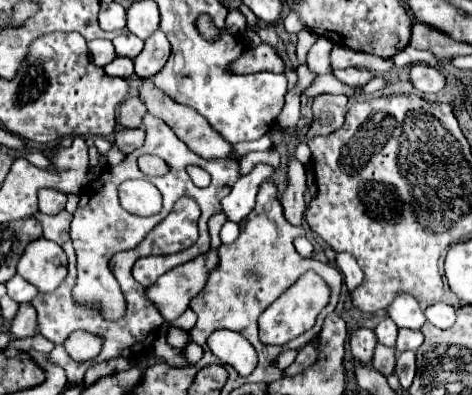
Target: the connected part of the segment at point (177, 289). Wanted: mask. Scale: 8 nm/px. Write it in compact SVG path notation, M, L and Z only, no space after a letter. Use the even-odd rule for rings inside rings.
M209 249L201 257L171 269L147 289L147 301L157 305L165 321L181 317L189 309L189 301L205 289L205 281L209 279L213 265L217 265L217 249Z

